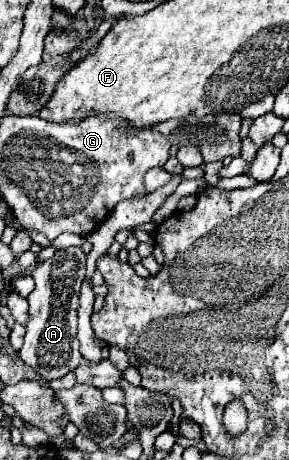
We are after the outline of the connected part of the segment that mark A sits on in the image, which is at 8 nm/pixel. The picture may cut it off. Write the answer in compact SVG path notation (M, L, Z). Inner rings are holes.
M68 247L58 249L54 257L38 263L36 269L32 269L30 273L36 287L28 295L32 317L26 323L26 337L24 347L20 351L20 359L48 381L64 377L68 371L76 369L76 365L82 361L80 343L76 337L76 311L84 269L86 269L86 253L82 251L82 247Z

